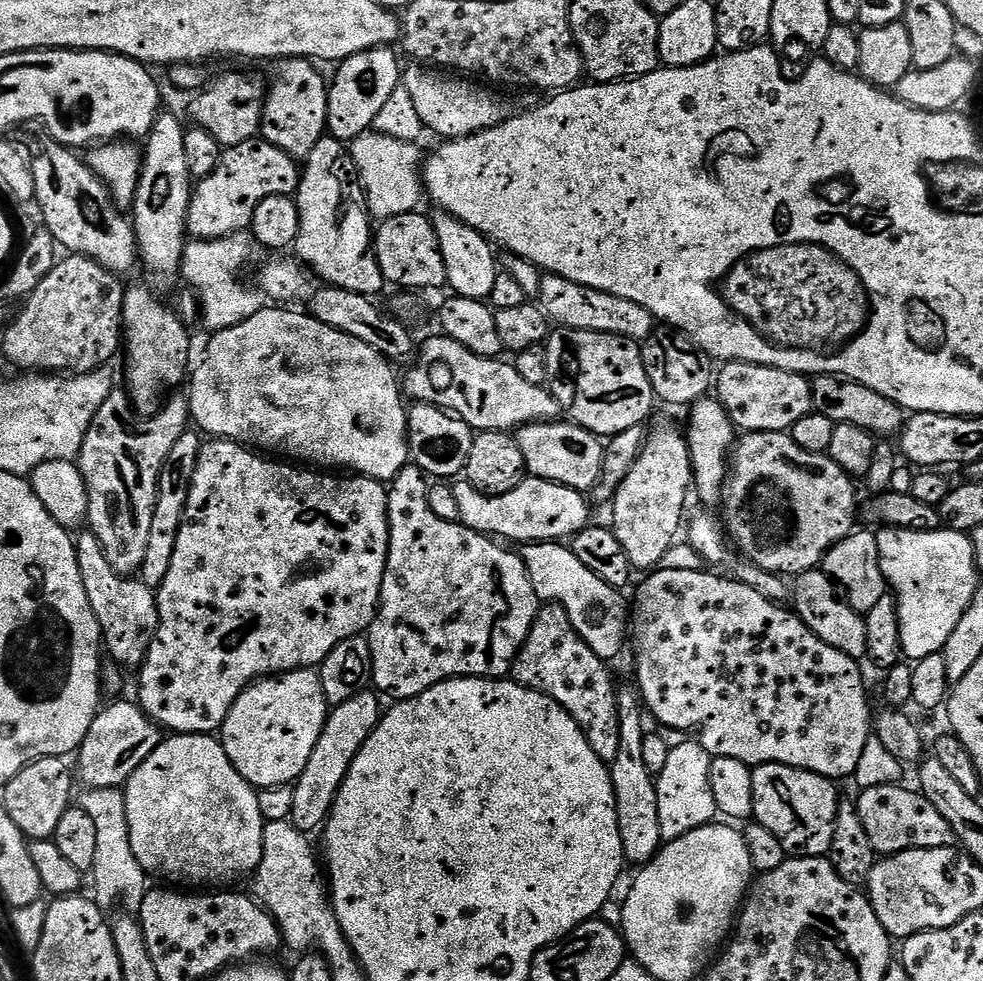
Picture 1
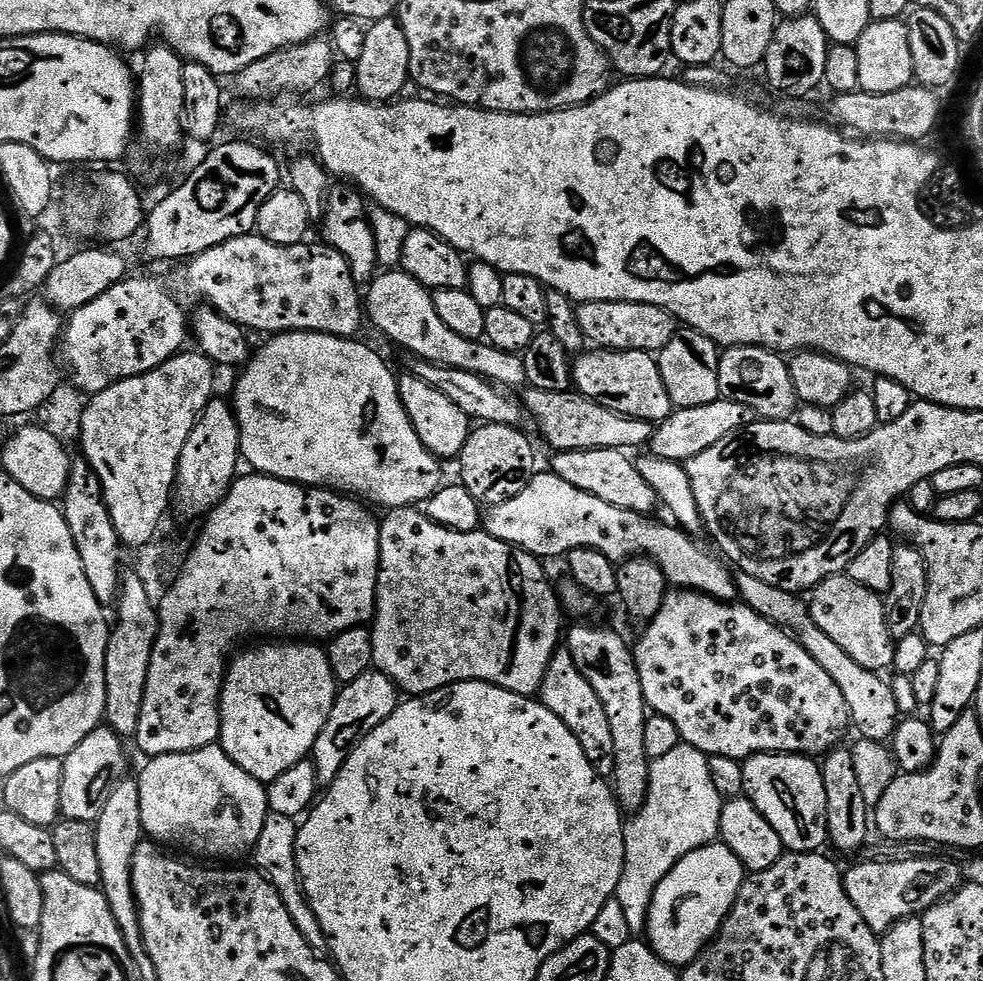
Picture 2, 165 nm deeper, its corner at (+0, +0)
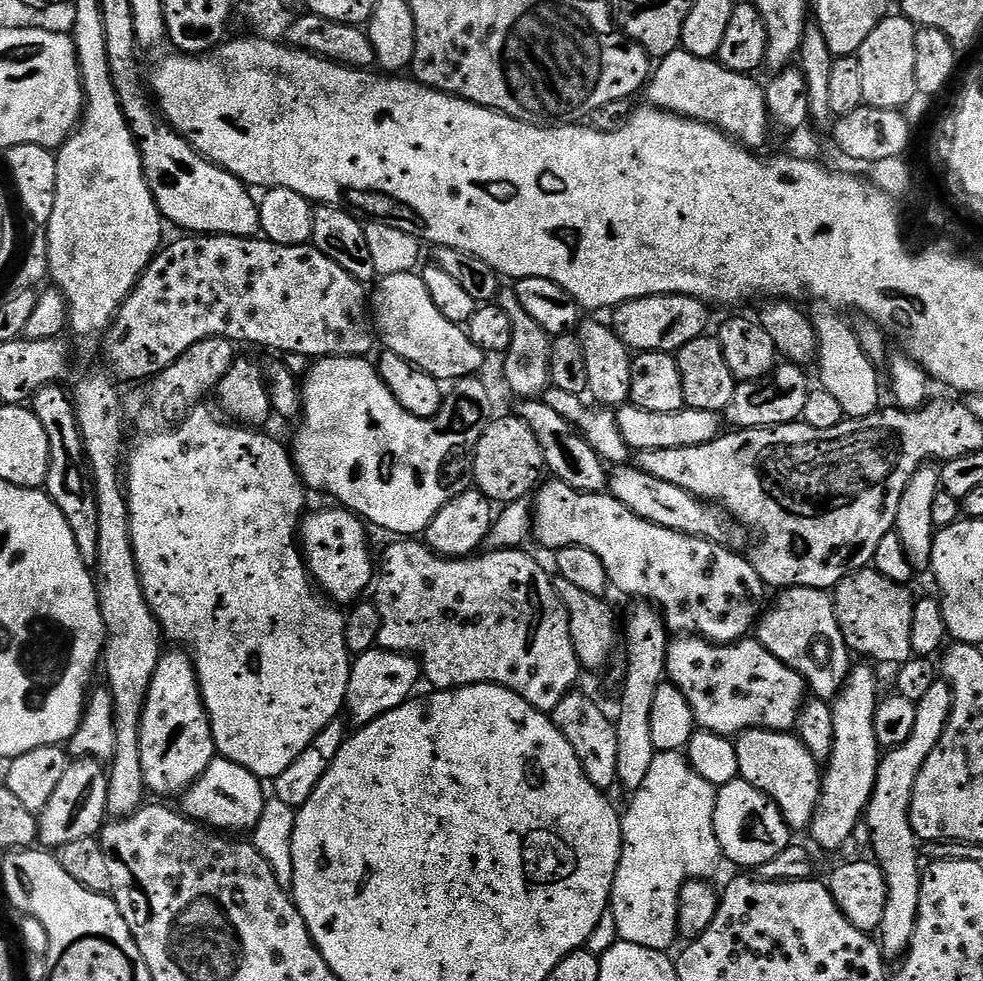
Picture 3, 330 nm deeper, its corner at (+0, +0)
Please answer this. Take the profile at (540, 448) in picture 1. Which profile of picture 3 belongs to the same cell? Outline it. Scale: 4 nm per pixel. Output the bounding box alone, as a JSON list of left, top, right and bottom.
[607,466,724,542]

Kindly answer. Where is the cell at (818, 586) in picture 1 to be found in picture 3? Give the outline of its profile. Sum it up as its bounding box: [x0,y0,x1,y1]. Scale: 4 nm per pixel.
[830,566,914,666]

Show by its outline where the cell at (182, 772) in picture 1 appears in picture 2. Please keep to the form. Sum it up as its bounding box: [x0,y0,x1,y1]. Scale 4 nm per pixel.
[138,743,268,862]

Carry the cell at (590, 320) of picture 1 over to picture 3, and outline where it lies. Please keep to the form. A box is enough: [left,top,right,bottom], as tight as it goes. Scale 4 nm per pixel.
[614,296,708,354]

